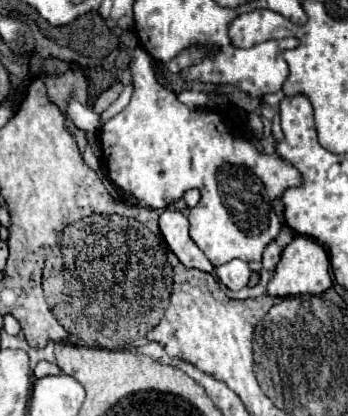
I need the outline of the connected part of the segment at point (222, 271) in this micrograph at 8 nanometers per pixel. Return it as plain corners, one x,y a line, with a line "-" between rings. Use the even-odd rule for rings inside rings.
230,260
222,266
216,268
216,274
218,274
218,280
230,288
230,290
242,290
246,284
248,284
248,278
250,278
250,268
244,260

